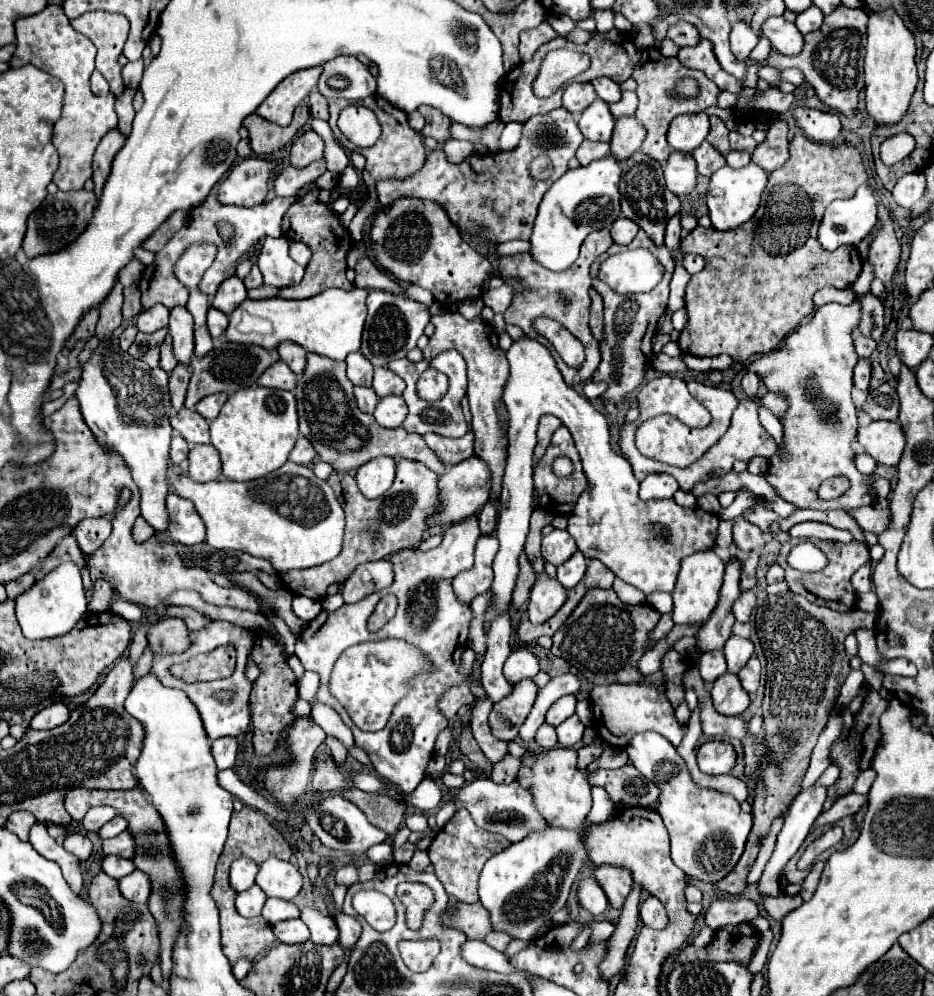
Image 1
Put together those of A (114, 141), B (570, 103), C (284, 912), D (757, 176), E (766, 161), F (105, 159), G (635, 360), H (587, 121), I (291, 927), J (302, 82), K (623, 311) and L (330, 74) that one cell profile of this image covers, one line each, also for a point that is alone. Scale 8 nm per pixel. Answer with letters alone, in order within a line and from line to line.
A F
B
C
D
E
G K
H
I
J
L

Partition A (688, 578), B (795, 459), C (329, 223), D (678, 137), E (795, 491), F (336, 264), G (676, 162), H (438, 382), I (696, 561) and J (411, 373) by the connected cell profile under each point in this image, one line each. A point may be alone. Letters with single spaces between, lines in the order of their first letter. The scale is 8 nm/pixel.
A I
B E
C F
D
G
H
J

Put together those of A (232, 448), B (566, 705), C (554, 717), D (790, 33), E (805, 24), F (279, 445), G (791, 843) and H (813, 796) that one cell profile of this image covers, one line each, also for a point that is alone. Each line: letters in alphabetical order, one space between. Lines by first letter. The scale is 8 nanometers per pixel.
A F
B C
D
E
G H

